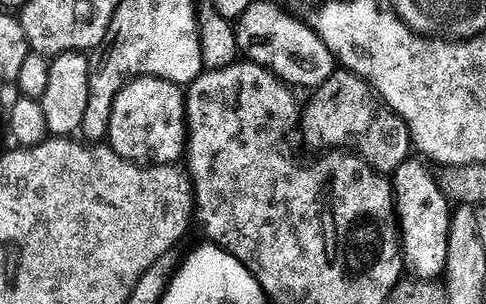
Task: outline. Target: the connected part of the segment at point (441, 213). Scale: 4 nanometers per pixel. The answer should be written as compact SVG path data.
M422 159L406 161L392 175L392 184L398 207L405 264L414 268L411 270L417 277L436 279L445 274L448 263L452 202L446 198L446 192L443 191L436 173L429 168L431 166Z

